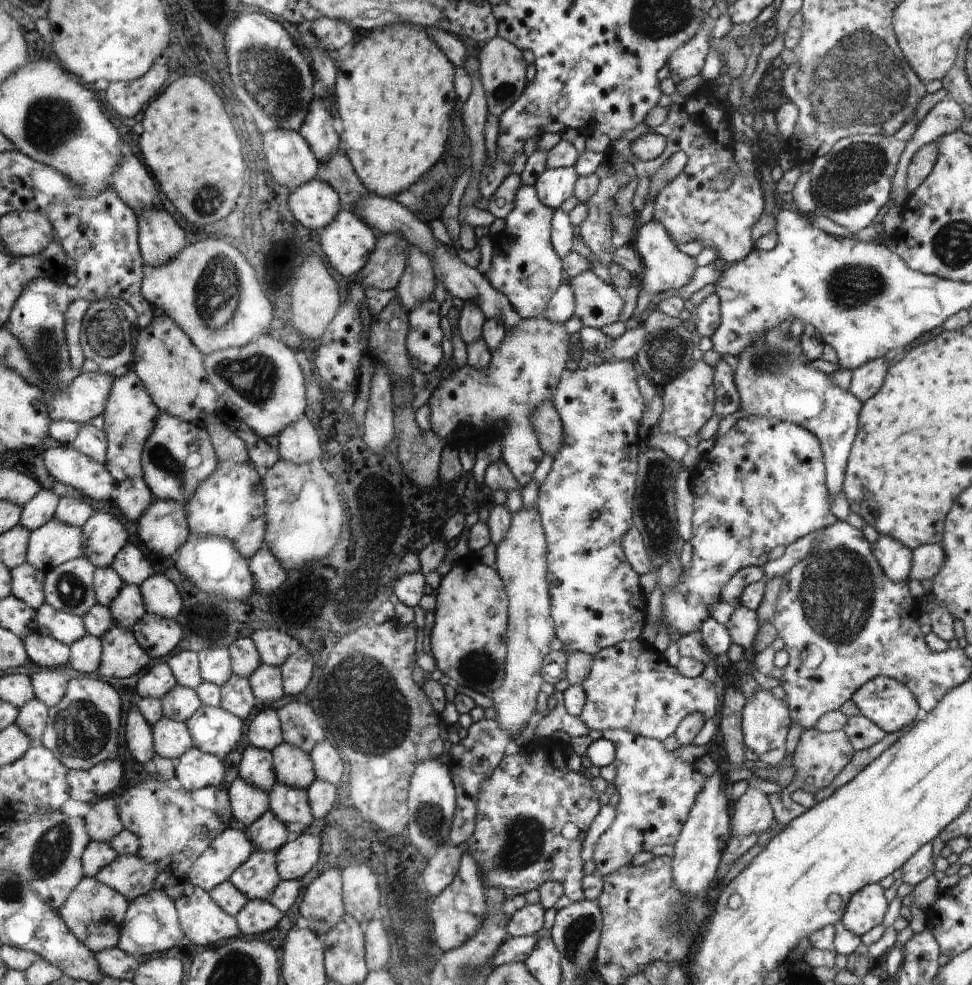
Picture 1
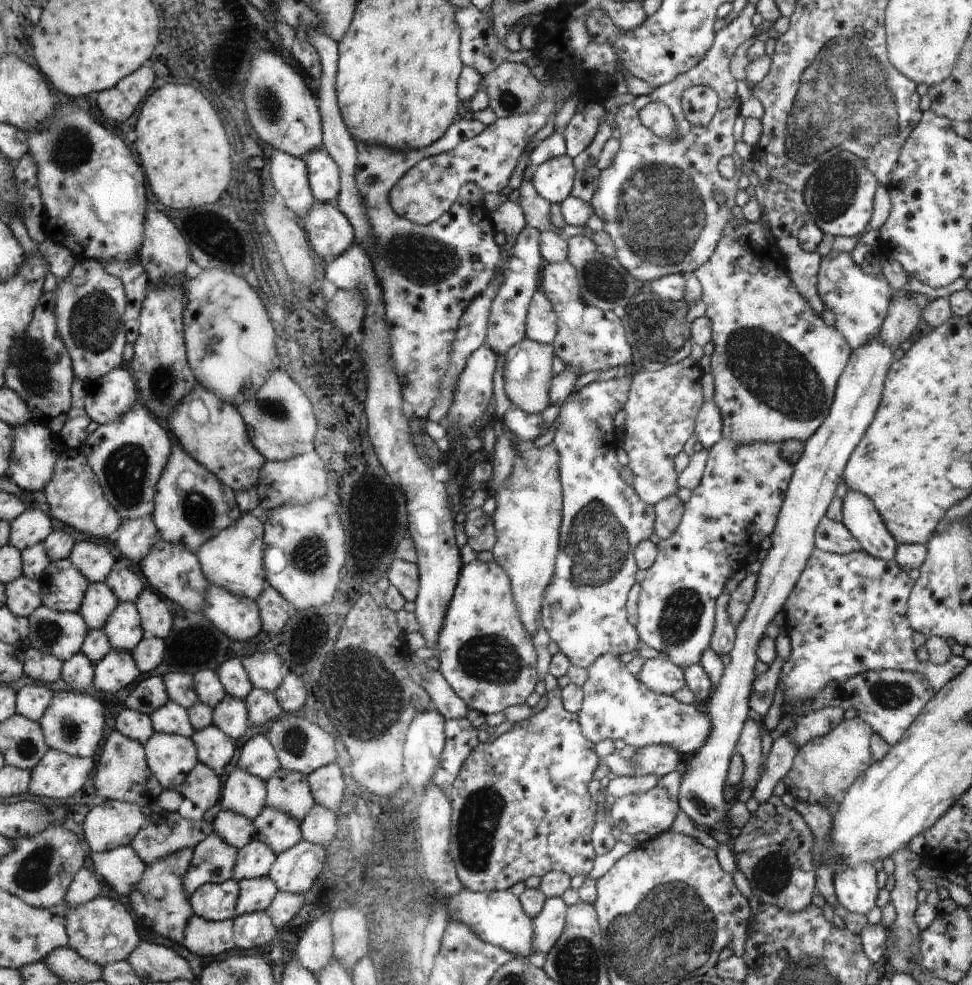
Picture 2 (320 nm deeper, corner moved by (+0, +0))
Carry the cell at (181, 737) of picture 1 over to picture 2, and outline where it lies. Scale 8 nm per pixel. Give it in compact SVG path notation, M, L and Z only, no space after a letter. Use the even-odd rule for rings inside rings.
M154 732L144 748L162 789L178 790L200 763L195 741L182 735Z

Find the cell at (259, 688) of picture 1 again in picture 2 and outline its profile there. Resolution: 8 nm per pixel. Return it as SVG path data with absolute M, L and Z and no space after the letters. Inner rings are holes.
M253 687L245 698L247 721L250 727L276 722L283 713L276 697L268 691Z

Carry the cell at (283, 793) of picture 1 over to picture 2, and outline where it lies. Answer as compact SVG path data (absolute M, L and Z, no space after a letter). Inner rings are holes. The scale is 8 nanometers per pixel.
M264 806L262 814L255 818L254 827L254 838L257 841L268 844L268 846L274 850L276 857L278 857L281 852L288 851L292 847L295 847L303 839L302 822L300 822L300 820L291 814L268 806Z

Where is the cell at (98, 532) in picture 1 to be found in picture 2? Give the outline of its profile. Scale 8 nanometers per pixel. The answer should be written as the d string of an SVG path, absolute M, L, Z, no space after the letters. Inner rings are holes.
M80 540L69 558L72 564L92 583L104 583L111 574L116 559L102 544Z

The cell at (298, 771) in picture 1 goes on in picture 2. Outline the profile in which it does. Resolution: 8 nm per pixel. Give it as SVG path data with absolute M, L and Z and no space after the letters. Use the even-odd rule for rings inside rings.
M283 766L266 781L266 806L291 814L302 822L314 807L308 775L285 769Z

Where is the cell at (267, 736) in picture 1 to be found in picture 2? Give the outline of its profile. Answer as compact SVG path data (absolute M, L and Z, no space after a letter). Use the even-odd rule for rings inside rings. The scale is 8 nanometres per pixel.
M258 734L245 742L240 750L238 769L267 781L282 766L274 745L265 734Z

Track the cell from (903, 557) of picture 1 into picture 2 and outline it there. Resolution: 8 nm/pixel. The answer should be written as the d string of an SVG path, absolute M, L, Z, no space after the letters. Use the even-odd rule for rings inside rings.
M848 489L843 498L841 523L848 529L848 532L857 538L863 550L870 556L882 560L892 560L895 558L896 550L900 544L891 535L887 525L884 524L882 517L875 504L863 493Z

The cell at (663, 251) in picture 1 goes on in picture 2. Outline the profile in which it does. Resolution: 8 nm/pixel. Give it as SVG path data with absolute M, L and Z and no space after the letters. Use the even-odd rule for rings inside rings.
M732 216L730 224L726 226L726 234L719 240L716 251L706 264L698 267L692 275L698 278L702 286L700 299L705 304L704 316L711 322L711 340L714 344L714 350L711 354L711 372L714 377L714 388L716 406L720 409L723 424L723 438L733 440L738 444L751 445L752 443L783 443L789 440L799 440L805 442L808 440L818 427L822 426L836 392L837 382L851 356L851 345L841 335L836 327L826 325L822 317L813 311L807 298L799 293L795 287L794 281L789 279L788 269L784 262L776 262L776 256L772 256L776 244L775 236L758 220L754 222L739 221Z

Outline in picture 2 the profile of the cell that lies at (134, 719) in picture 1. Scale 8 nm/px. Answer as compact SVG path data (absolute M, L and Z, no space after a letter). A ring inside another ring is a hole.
M114 729L105 740L103 751L100 753L97 763L99 766L93 783L98 796L125 803L134 803L149 809L155 807L162 786L147 764L144 744L132 740Z

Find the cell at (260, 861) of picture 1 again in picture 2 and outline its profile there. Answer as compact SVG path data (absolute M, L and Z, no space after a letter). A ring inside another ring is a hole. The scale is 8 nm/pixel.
M270 876L239 880L239 897L235 906L235 918L244 913L265 911L278 892Z

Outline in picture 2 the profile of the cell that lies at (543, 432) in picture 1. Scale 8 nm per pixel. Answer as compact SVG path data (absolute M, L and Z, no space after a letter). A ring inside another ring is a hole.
M524 337L505 352L503 379L505 393L516 406L528 414L541 413L549 404L549 388L553 379L553 348Z

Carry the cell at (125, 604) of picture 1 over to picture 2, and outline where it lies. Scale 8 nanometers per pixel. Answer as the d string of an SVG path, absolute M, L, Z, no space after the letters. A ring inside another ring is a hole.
M120 602L103 631L111 641L112 649L122 649L132 654L145 637L136 604Z

